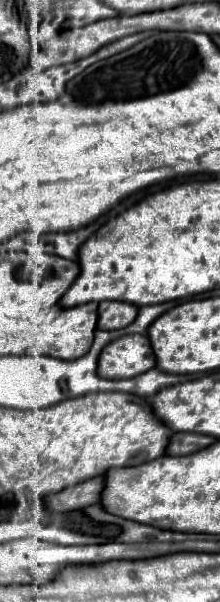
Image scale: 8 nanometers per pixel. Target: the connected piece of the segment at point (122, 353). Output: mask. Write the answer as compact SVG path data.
M123 335L111 341L99 357L97 373L105 379L129 379L155 367L147 335Z

